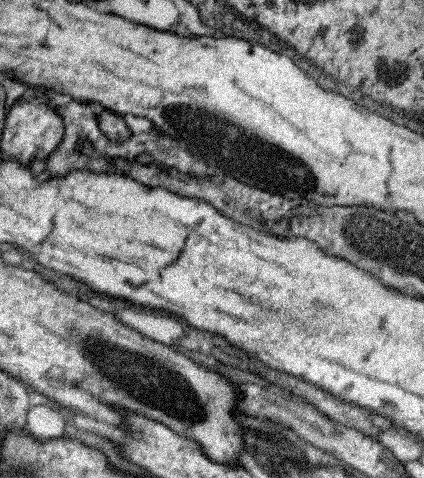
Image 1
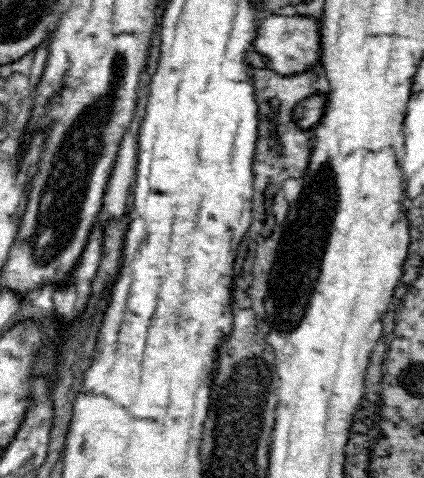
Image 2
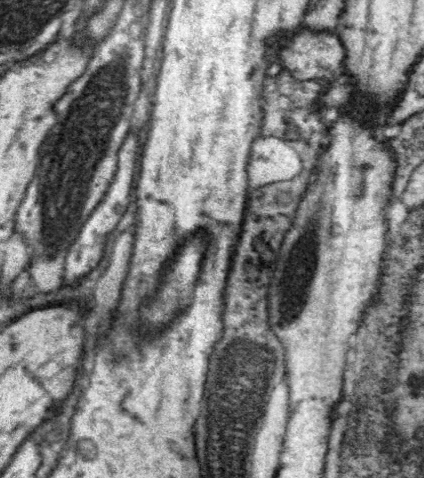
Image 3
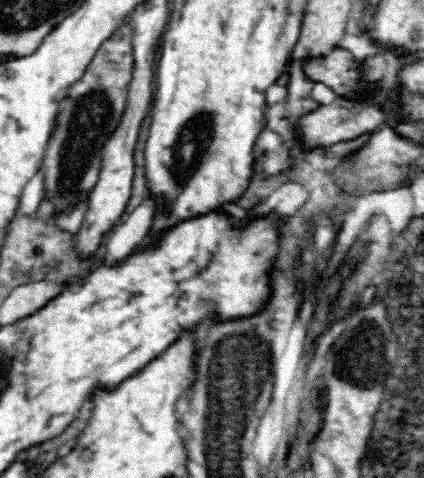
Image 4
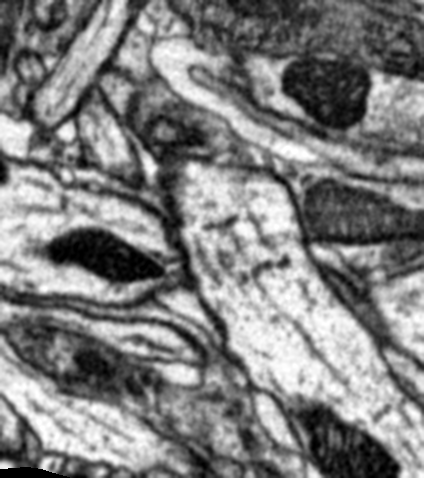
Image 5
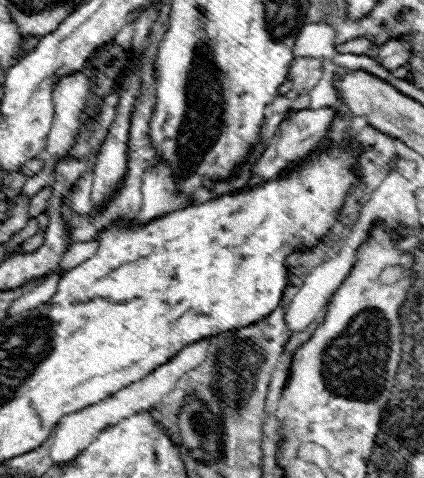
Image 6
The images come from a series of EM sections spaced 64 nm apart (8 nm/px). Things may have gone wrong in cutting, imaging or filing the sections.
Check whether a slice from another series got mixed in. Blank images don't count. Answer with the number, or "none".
none

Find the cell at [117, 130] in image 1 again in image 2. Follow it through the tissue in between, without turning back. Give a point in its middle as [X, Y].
[310, 112]

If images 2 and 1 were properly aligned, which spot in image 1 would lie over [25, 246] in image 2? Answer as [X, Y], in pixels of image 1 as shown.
[179, 423]

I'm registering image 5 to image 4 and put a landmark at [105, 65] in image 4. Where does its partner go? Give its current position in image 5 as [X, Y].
[40, 349]

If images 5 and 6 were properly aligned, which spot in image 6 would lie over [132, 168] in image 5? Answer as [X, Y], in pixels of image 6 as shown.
[284, 160]

